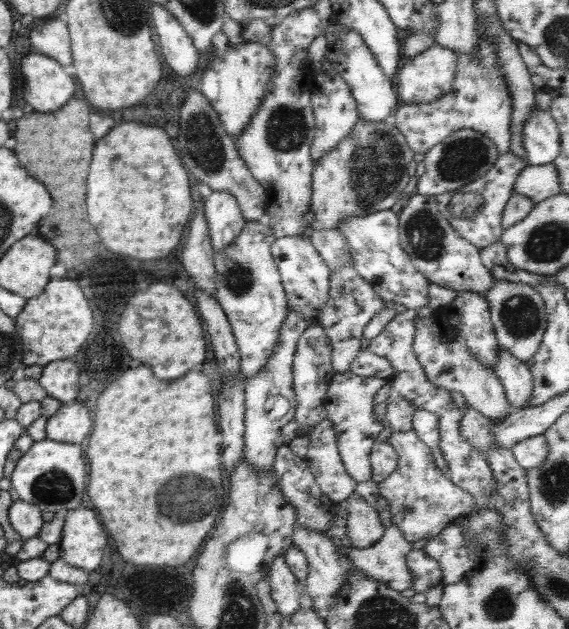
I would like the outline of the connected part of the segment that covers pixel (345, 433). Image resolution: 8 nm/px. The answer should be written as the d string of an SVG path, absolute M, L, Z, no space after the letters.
M352 371L336 374L326 391L325 409L327 419L333 422L337 436L337 449L344 463L346 472L357 482L371 479L372 469L369 454L376 437L384 430L385 425L374 419L374 395L382 388L386 380L373 377L360 377Z

